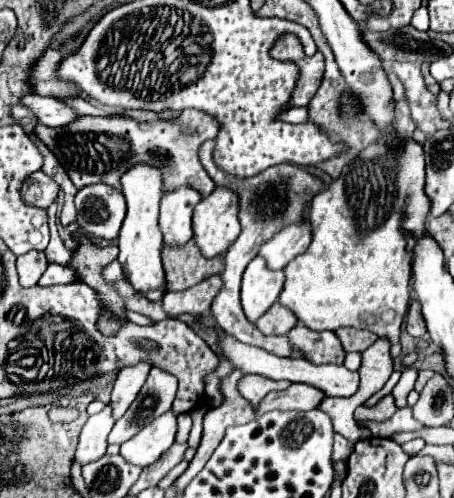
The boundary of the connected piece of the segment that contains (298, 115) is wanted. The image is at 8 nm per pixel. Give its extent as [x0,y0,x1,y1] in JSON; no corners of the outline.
[277,106,308,124]

